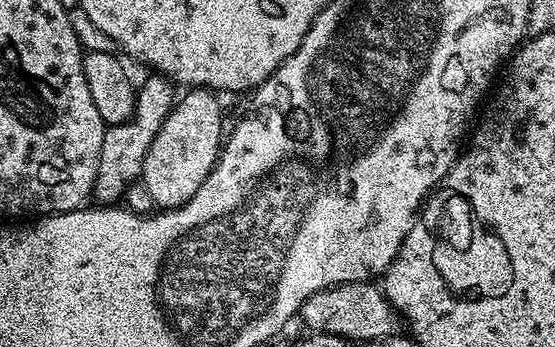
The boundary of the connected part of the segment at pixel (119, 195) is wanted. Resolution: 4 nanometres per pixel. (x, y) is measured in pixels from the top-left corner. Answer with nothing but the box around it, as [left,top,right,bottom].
[92,75,176,202]

